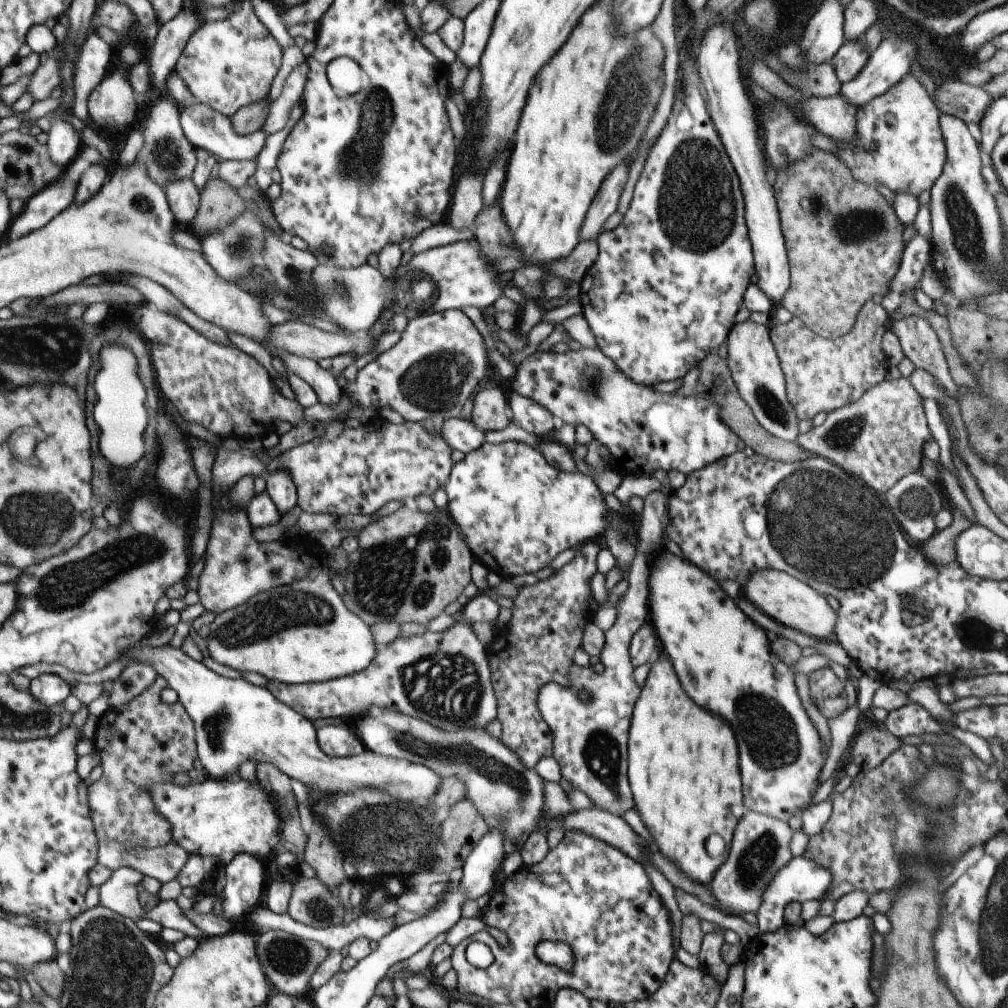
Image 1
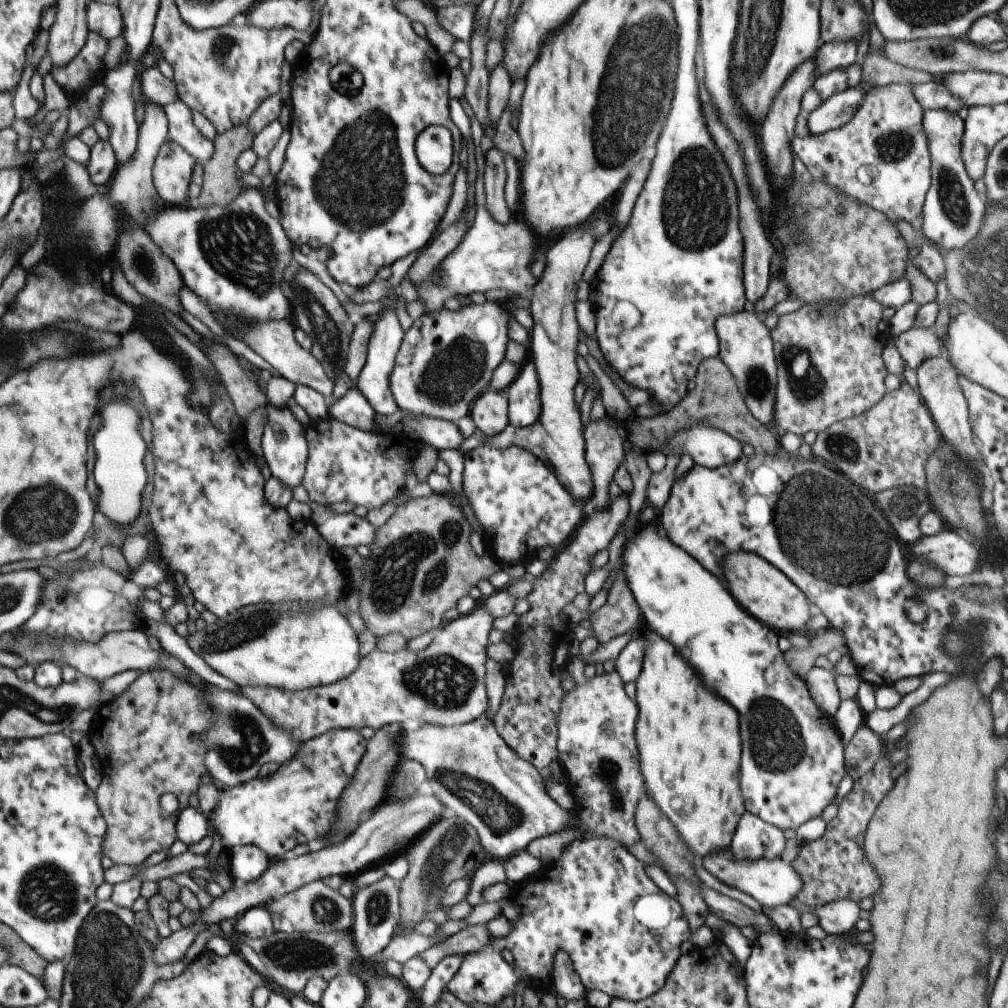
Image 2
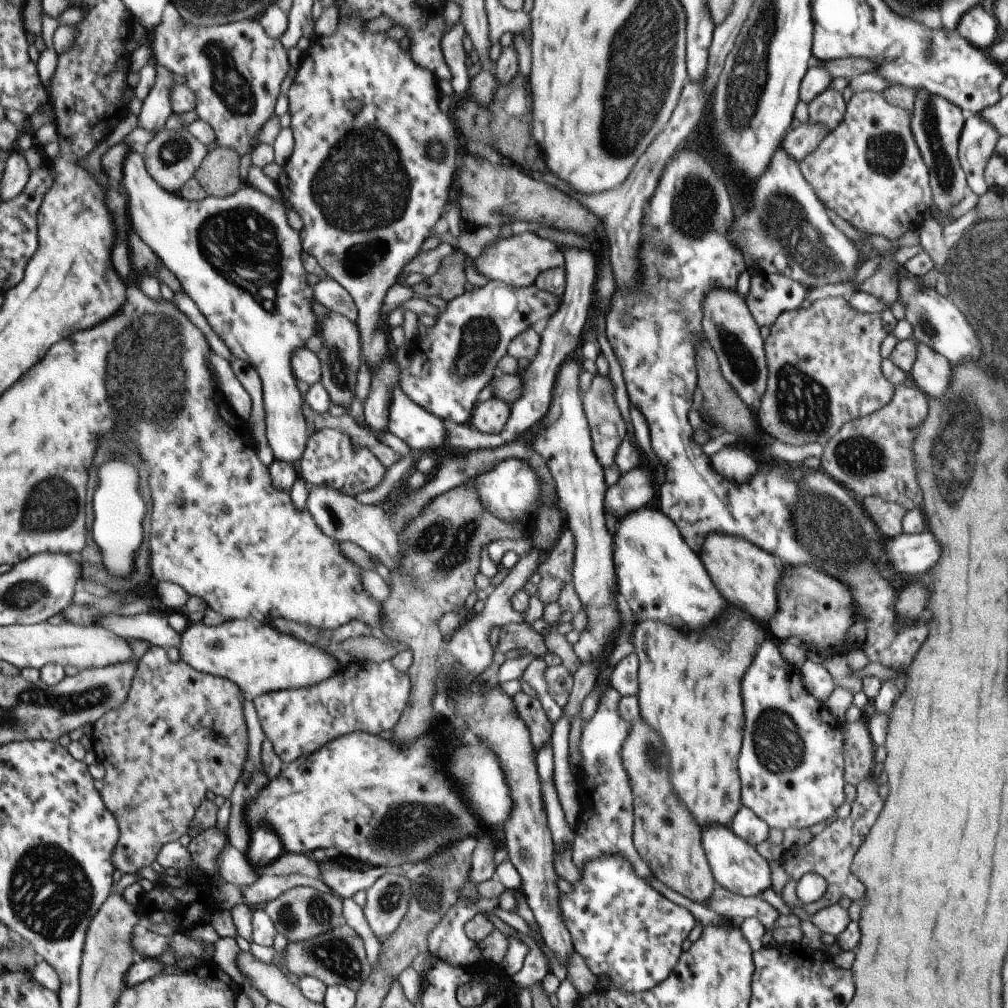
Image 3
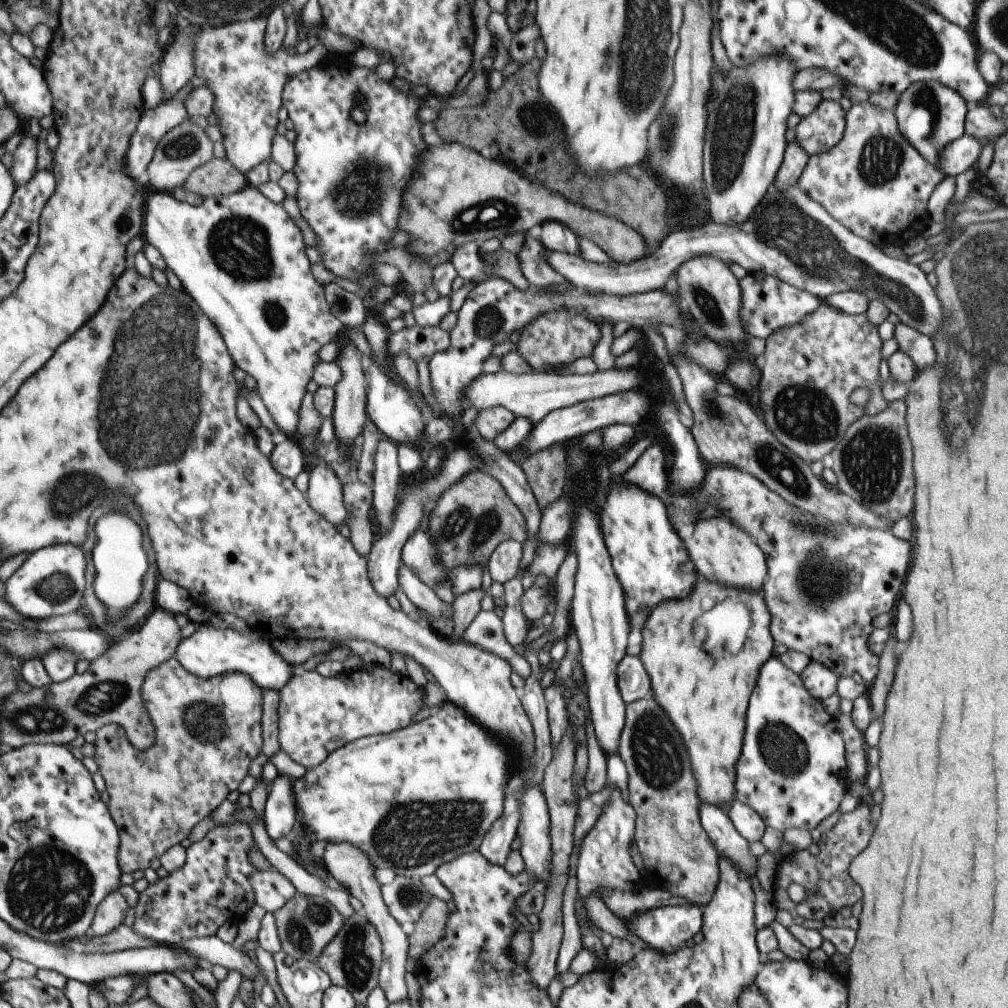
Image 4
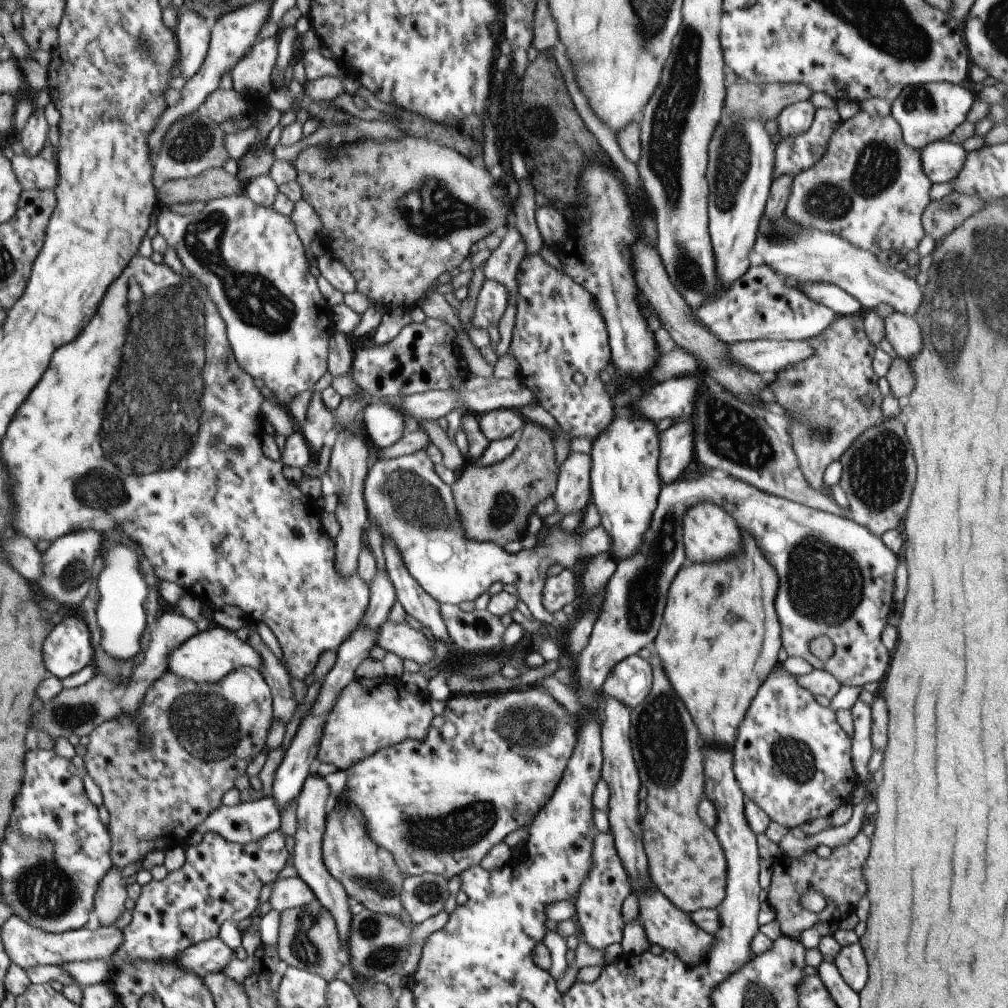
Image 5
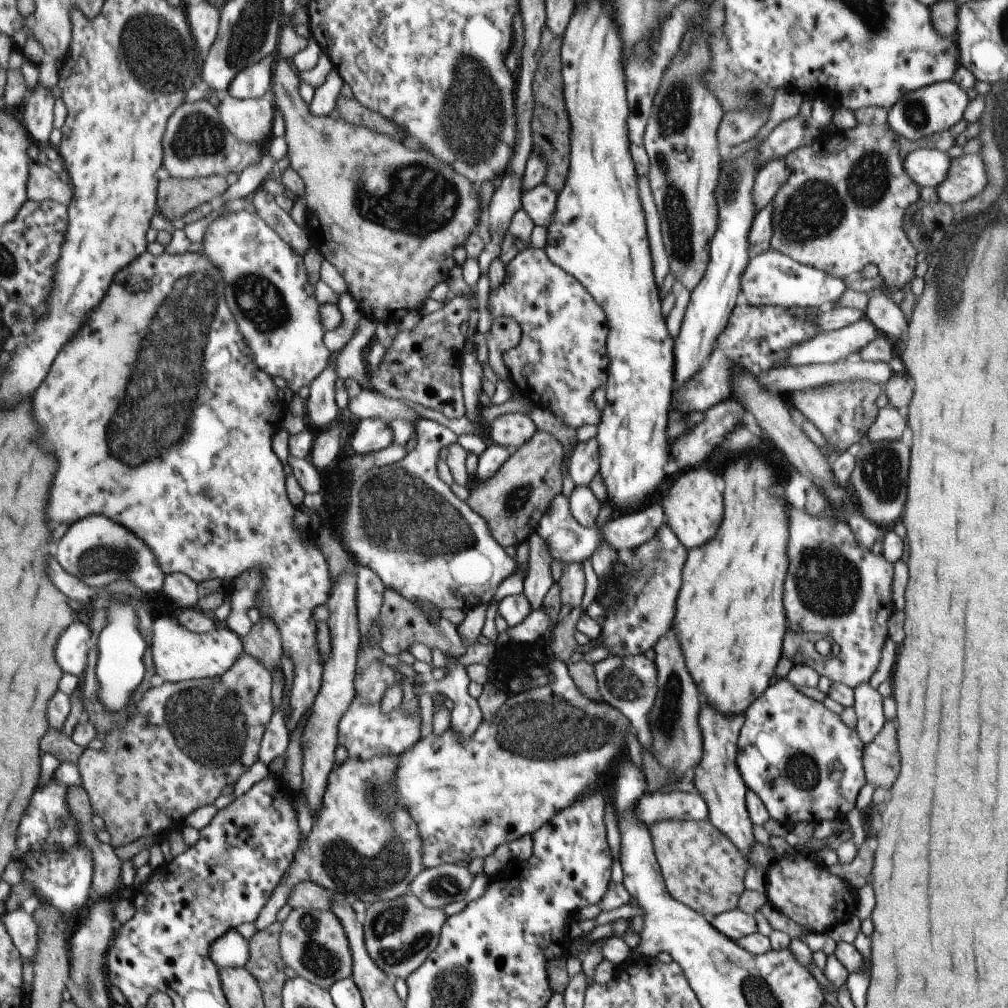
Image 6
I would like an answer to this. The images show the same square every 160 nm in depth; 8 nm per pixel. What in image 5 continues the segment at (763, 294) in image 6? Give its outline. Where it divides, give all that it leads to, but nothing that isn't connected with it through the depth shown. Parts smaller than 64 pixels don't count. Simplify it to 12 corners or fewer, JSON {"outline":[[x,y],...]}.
{"outline":[[833,284],[798,286],[835,315],[853,315],[859,302]]}

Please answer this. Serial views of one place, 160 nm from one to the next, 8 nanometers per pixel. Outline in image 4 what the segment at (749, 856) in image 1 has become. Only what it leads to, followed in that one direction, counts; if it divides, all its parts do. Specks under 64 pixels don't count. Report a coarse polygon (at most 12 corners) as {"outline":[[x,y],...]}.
{"outline":[[736,799],[725,810],[747,843],[759,841],[767,828],[747,804]]}

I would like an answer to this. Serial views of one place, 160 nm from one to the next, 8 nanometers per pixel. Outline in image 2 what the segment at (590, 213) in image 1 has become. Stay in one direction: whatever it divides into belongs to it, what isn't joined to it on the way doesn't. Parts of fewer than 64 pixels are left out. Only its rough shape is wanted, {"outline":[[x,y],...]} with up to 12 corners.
{"outline":[[593,236],[555,242],[531,296],[540,414],[487,447],[524,449],[587,504],[575,290]]}

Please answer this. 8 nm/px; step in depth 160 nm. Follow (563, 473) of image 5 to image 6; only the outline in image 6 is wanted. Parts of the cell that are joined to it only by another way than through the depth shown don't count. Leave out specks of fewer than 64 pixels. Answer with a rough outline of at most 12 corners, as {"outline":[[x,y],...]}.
{"outline":[[595,437],[577,442],[568,471],[574,487],[598,472]]}

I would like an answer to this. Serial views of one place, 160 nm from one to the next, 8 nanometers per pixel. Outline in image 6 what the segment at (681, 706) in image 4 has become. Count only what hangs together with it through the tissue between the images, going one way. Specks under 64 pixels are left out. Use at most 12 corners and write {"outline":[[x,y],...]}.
{"outline":[[759,456],[687,552],[673,626],[701,696],[739,714],[787,629],[787,500]]}

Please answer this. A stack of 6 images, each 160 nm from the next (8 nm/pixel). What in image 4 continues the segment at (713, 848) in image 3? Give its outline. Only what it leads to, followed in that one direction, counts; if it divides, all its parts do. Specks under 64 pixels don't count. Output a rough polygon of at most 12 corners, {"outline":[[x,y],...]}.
{"outline":[[699,803],[703,832],[718,858],[745,878],[757,872],[757,858],[735,831],[725,811]]}

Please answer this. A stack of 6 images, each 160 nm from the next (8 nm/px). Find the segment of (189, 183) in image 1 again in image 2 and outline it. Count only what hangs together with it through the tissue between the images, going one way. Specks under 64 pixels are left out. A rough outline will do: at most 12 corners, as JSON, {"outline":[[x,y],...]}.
{"outline":[[167,138],[151,170],[165,206],[189,204],[196,161]]}

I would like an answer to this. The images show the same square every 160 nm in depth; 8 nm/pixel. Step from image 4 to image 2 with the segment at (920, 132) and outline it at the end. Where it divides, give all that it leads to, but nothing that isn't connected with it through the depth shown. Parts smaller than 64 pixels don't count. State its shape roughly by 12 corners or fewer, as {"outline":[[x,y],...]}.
{"outline":[[923,109],[931,167],[919,232],[941,249],[987,208],[960,158],[963,119]]}

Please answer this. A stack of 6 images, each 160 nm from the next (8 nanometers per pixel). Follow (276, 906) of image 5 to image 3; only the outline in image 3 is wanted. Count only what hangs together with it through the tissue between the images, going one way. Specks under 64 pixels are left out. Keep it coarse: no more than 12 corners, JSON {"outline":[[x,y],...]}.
{"outline":[[225,846],[215,856],[217,876],[237,887],[260,876],[245,855]]}

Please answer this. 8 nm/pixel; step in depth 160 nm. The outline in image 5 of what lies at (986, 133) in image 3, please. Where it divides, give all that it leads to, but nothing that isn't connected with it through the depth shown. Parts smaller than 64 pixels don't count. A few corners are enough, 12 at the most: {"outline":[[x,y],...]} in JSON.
{"outline":[[959,144],[925,146],[922,168],[932,184],[950,182],[963,168]]}

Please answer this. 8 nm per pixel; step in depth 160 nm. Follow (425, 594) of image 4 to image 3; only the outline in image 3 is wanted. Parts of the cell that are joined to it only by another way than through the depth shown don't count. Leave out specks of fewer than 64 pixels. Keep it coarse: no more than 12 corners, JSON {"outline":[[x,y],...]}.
{"outline":[[307,487],[305,508],[337,543],[388,571],[401,548],[390,515],[333,488]]}

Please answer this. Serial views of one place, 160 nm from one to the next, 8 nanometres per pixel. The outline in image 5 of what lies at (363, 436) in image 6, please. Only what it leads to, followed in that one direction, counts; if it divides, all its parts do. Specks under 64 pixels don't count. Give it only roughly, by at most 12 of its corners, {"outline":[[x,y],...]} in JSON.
{"outline":[[389,399],[363,408],[363,428],[371,450],[400,440],[403,416]]}

